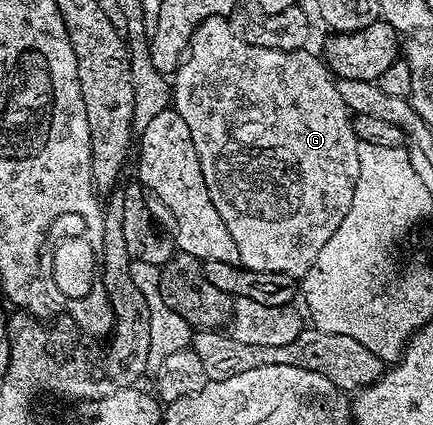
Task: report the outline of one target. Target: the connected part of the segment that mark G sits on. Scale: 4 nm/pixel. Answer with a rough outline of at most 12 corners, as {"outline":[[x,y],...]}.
{"outline":[[220,17],[173,75],[250,271],[309,273],[357,189],[310,50]]}

